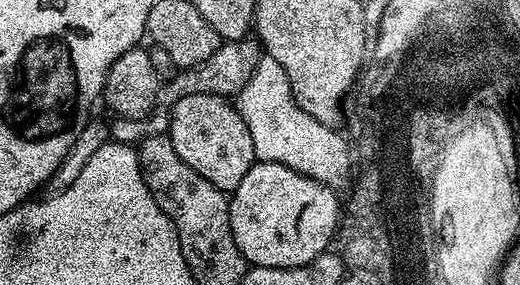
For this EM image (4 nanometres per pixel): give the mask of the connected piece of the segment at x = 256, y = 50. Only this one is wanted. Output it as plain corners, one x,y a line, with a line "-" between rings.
246,37
240,42
224,42
202,64
185,66
177,69
171,78
163,83
162,92
156,98
156,108
144,121
130,120
129,118
116,118
110,126
110,138
114,142
125,144
139,144
145,138
155,134
167,134
168,123
172,116
172,105
182,96
202,96
203,94
217,94
220,98
231,99
240,93
246,86
258,60
262,56
262,47
259,41

